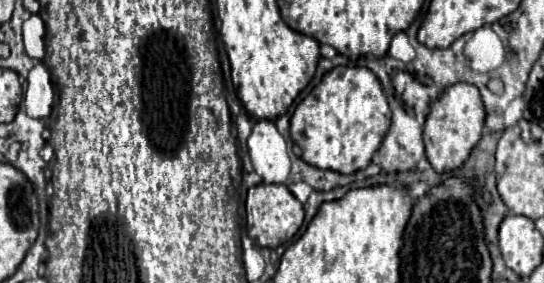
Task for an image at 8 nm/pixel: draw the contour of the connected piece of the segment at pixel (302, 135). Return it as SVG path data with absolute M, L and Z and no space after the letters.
M334 67L296 105L290 117L290 135L302 149L302 159L320 169L354 173L364 169L378 151L390 125L388 101L378 77L368 67Z

